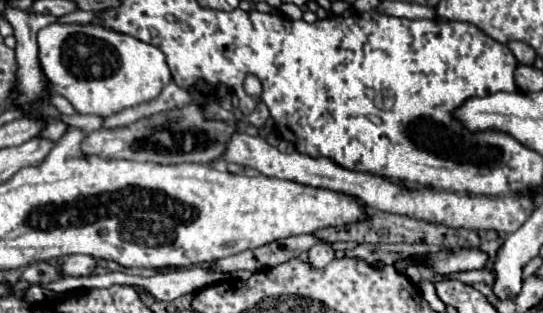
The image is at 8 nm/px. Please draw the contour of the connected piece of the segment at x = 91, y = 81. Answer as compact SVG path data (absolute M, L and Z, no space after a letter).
M50 24L38 32L38 46L40 46L40 64L48 78L50 92L64 96L78 114L94 114L108 118L112 114L122 112L124 108L138 106L158 98L162 88L172 80L164 54L144 44L132 36L118 34L94 24Z

